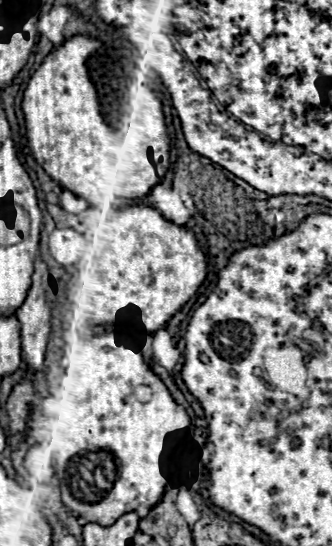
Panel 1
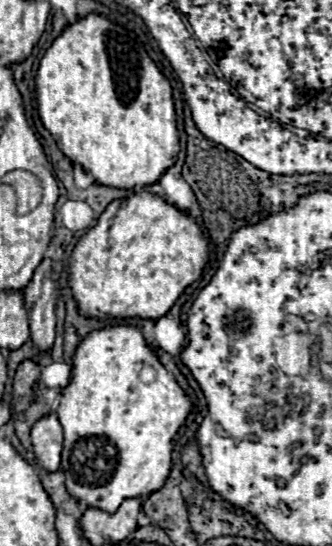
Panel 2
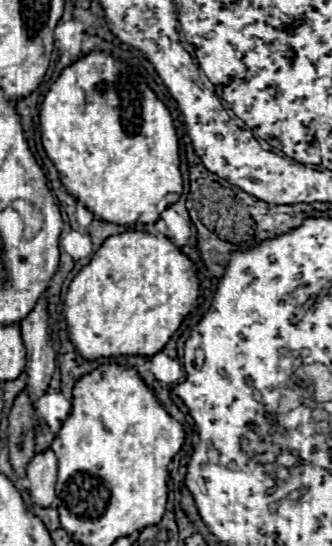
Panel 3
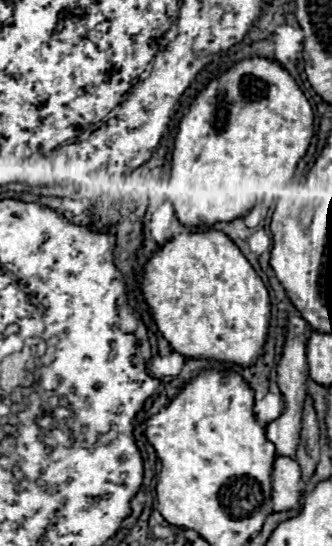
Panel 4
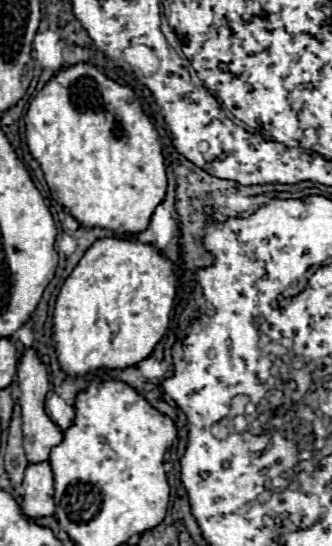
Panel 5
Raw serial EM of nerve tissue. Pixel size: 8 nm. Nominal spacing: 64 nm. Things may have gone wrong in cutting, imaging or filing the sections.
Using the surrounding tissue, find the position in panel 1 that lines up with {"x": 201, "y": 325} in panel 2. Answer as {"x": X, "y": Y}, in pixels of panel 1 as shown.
{"x": 196, "y": 343}

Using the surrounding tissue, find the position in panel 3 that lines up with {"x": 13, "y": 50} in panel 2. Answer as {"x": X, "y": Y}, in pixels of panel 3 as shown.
{"x": 18, "y": 77}

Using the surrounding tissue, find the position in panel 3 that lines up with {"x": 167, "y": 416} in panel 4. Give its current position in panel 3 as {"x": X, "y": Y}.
{"x": 161, "y": 422}

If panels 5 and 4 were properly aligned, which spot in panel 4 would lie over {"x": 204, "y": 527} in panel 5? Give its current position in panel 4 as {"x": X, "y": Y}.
{"x": 121, "y": 527}

